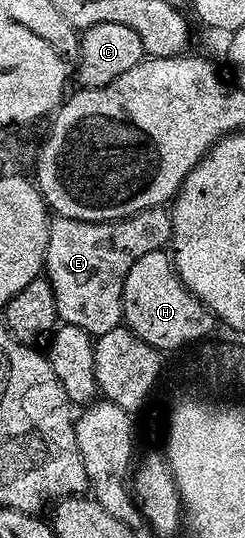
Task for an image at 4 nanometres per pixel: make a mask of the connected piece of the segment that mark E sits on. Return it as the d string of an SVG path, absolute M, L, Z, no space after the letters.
M153 206L116 222L55 217L50 223L44 277L56 296L59 319L67 326L84 328L91 336L112 332L112 328L123 325L122 289L128 268L144 252L163 249L173 232L174 219L166 206Z

